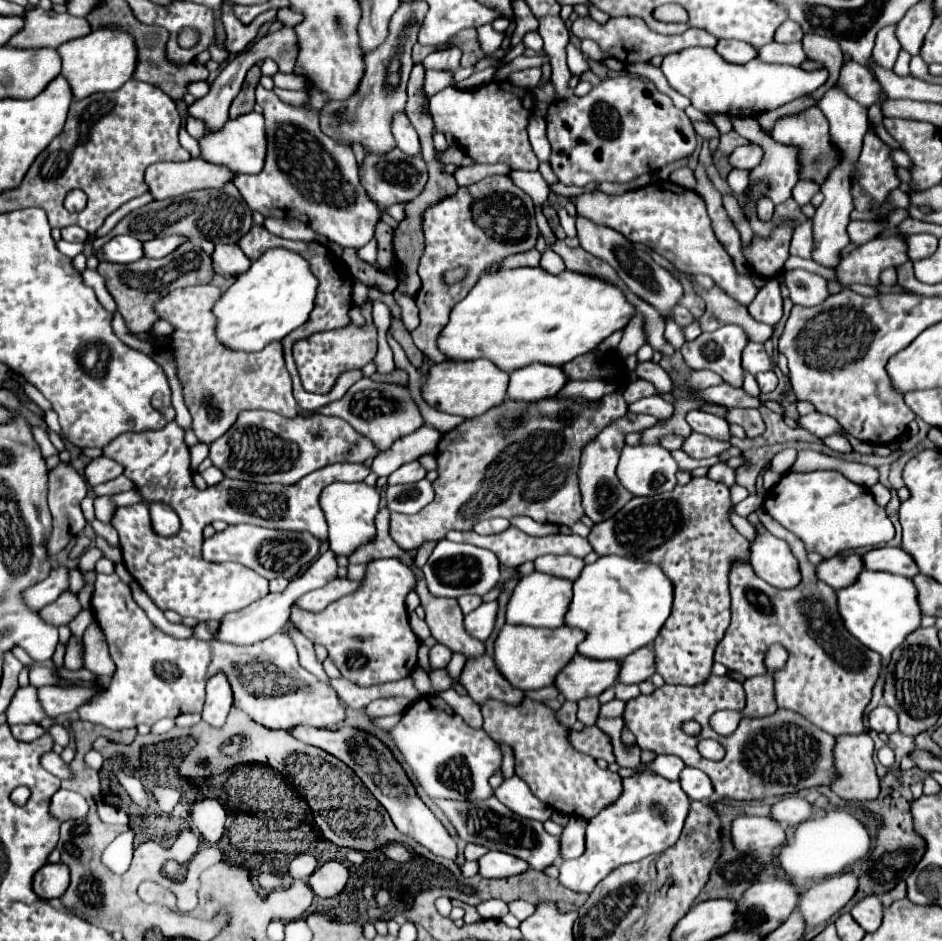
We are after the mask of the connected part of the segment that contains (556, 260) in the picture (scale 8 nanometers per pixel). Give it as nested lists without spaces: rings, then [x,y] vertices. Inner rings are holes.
[[[547,248],[541,254],[541,268],[545,268],[551,274],[559,274],[565,270],[565,262],[559,258],[559,254],[555,254],[551,248]]]

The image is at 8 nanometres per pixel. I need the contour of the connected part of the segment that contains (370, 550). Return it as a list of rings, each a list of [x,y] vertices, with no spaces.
[[[387,508],[379,510],[377,514],[377,540],[371,544],[363,544],[359,546],[353,554],[349,554],[349,564],[361,564],[361,562],[369,562],[369,560],[379,560],[379,558],[401,558],[403,562],[409,562],[409,566],[415,568],[413,560],[409,558],[409,554],[405,550],[401,550],[387,534]]]

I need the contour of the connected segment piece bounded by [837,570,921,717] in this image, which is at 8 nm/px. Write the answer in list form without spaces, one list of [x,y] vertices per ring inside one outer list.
[[[863,570],[851,586],[837,590],[837,608],[847,632],[855,636],[869,650],[881,654],[881,676],[874,686],[871,702],[865,709],[864,717],[866,717],[870,710],[882,703],[884,677],[893,648],[905,640],[905,634],[913,632],[919,626],[921,610],[917,606],[917,590],[909,578],[901,578],[889,572]]]

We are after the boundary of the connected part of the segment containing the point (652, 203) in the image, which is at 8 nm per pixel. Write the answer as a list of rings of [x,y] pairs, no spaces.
[[[657,180],[619,196],[609,196],[603,192],[581,194],[575,198],[575,206],[577,214],[589,218],[591,222],[621,232],[633,244],[651,246],[657,254],[669,260],[679,274],[691,278],[697,274],[705,274],[713,278],[715,286],[725,290],[727,296],[735,298],[743,306],[749,306],[751,300],[757,296],[757,286],[753,278],[737,272],[731,256],[715,238],[711,230],[711,220],[707,216],[705,200],[693,190],[681,188],[673,182]]]

